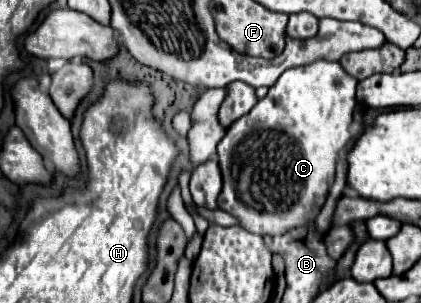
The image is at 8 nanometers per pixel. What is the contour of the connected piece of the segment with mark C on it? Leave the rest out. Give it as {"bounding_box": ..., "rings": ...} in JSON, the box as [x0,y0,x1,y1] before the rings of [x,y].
{"bounding_box":[218,60,358,236],"rings":[[[318,60],[286,70],[268,90],[266,98],[236,120],[218,144],[218,162],[224,178],[218,208],[230,212],[244,230],[258,236],[278,236],[310,222],[326,202],[330,190],[328,180],[336,174],[336,160],[352,138],[350,124],[356,106],[356,84],[358,80],[350,78],[338,62]]]}

